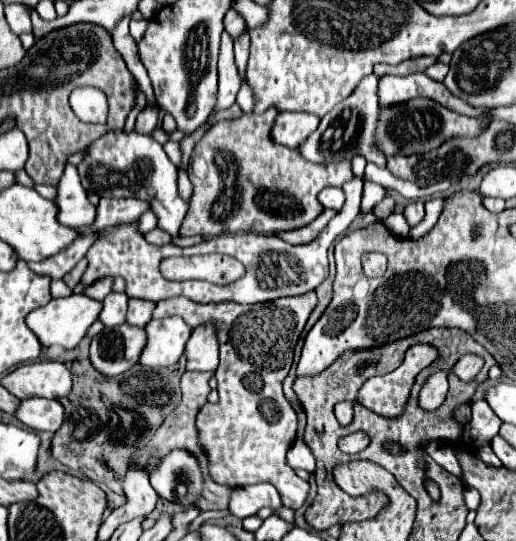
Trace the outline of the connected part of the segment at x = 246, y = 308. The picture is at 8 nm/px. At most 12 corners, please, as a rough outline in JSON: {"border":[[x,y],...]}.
{"border":[[313,291],[275,301],[163,299],[155,313],[215,325],[219,403],[196,418],[215,483],[271,483],[297,415],[281,385]]}

